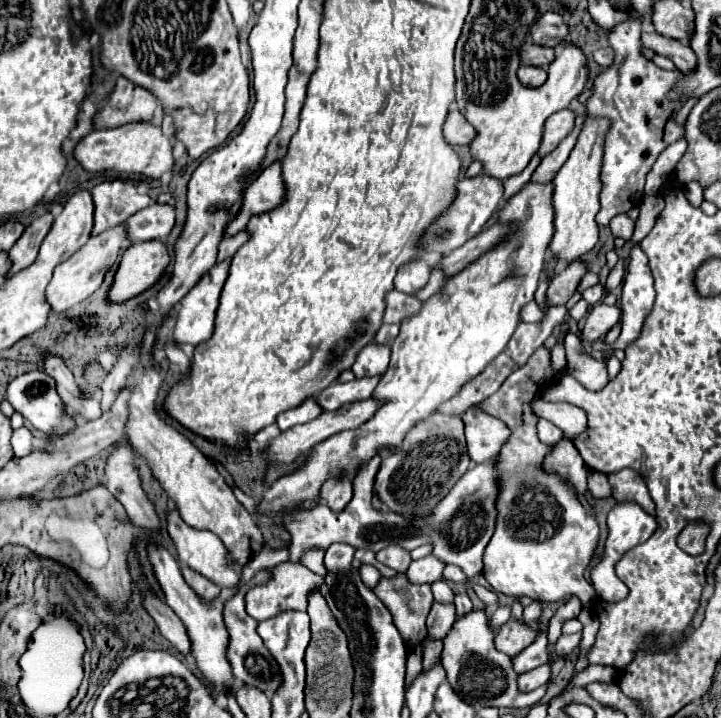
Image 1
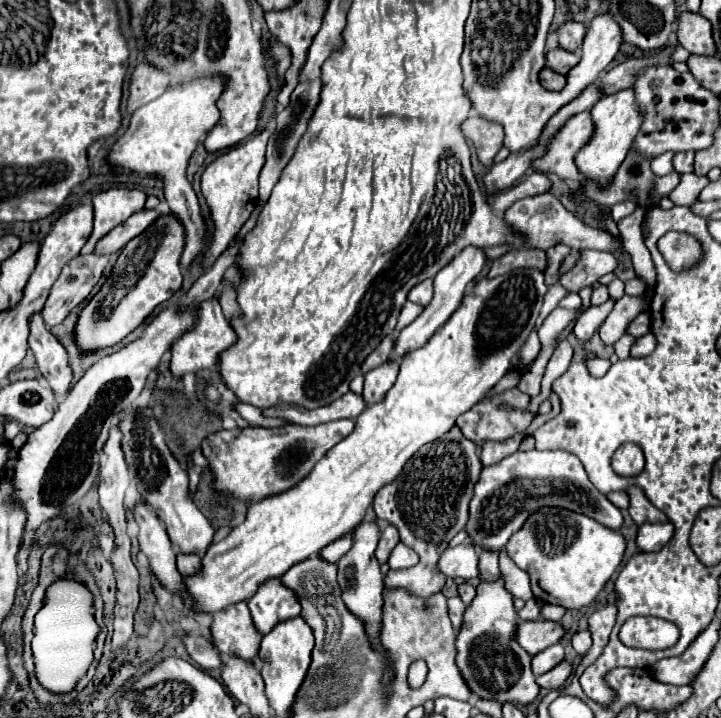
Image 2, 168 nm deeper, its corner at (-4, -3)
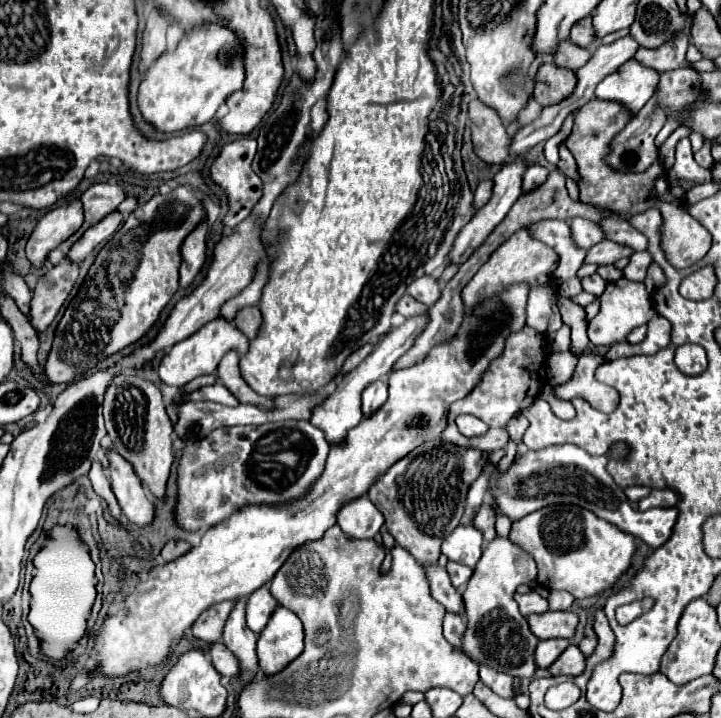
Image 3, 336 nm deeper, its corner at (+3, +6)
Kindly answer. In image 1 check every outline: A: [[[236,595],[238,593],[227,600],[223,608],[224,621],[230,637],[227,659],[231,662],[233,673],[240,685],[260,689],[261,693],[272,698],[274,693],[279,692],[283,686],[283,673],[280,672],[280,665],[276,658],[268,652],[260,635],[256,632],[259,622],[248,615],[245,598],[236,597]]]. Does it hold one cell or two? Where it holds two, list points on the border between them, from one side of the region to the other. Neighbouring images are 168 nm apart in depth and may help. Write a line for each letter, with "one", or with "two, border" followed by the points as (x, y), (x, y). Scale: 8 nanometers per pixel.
A: one

